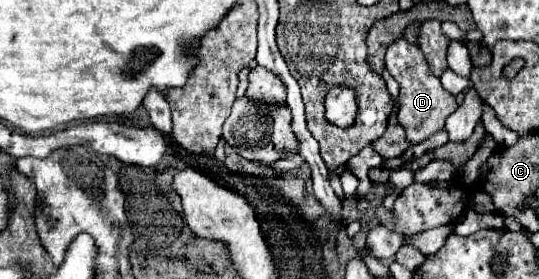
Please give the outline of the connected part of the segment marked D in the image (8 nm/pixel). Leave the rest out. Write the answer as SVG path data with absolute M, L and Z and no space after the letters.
M398 37L386 49L386 69L400 83L398 121L406 131L406 139L416 145L442 131L446 117L456 111L456 99L452 93L444 91L444 87L438 83L438 77L430 73L422 51L416 45L408 43L404 37Z

